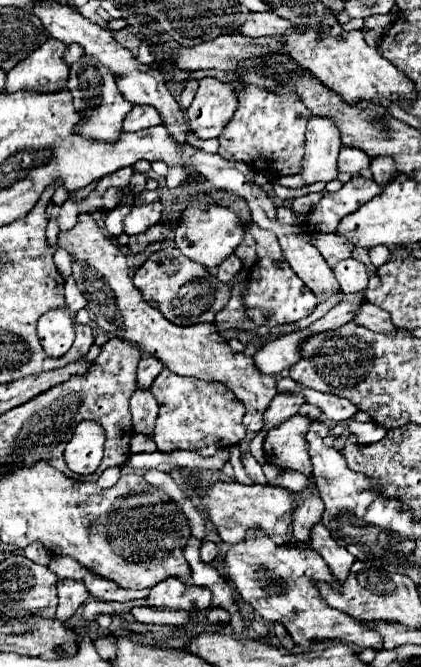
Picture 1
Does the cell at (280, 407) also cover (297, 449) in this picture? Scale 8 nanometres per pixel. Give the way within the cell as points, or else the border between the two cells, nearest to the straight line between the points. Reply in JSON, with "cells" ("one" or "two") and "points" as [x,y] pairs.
{"cells":"two","points":[[268,432],[270,429],[286,421],[286,419],[301,412]]}

